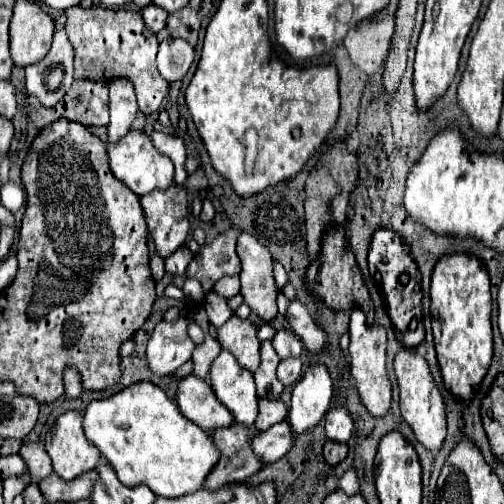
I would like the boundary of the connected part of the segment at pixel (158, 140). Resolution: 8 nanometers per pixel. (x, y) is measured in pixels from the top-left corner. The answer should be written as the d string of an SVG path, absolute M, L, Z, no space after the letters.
M152 132L152 144L156 144L158 152L164 152L164 156L168 156L174 166L176 166L176 174L178 174L178 184L184 184L186 180L186 172L184 172L184 160L186 160L186 150L184 150L184 142L180 136L170 136L164 132Z

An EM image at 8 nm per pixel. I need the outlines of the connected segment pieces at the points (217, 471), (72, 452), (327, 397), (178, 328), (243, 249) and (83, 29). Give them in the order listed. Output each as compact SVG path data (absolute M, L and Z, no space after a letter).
M232 422L230 428L222 428L212 434L212 440L220 450L220 460L210 470L202 490L210 492L232 482L242 482L262 468L262 462L252 454L248 444L248 438L254 432L258 432L254 426Z
M66 412L56 420L52 430L52 442L46 444L46 452L52 460L54 472L62 480L74 480L76 476L96 468L100 452L86 440L82 430L82 414Z
M310 366L296 382L288 424L294 434L304 434L320 424L332 402L332 378L324 366Z
M186 312L180 316L180 320L172 324L158 324L146 350L148 368L156 376L168 376L174 370L178 370L186 360L190 360L194 342L188 338L186 332L188 316Z
M240 234L236 252L242 264L240 294L244 298L244 304L248 304L258 318L262 318L264 322L270 322L278 314L278 308L276 308L278 288L272 276L272 256L250 234Z
M72 6L64 10L66 14L66 34L74 46L74 78L86 80L116 80L126 78L134 84L138 96L138 108L142 114L152 114L158 110L160 102L168 94L168 82L156 70L158 38L150 32L138 10L126 8L100 8L92 6L88 10Z

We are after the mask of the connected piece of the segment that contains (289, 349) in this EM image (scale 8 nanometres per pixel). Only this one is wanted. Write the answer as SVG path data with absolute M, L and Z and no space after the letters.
M278 330L274 340L274 350L280 356L280 360L288 360L288 356L300 356L302 354L302 342L288 330Z

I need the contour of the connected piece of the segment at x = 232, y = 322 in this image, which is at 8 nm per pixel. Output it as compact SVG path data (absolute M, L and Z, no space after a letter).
M230 316L222 326L216 328L220 348L228 350L236 356L242 368L256 372L260 364L260 342L256 338L256 326L250 320L240 320L238 316Z

